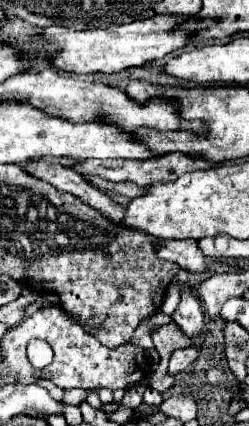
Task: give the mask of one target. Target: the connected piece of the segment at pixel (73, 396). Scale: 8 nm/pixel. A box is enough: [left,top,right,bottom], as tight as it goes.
[63,390,87,406]

